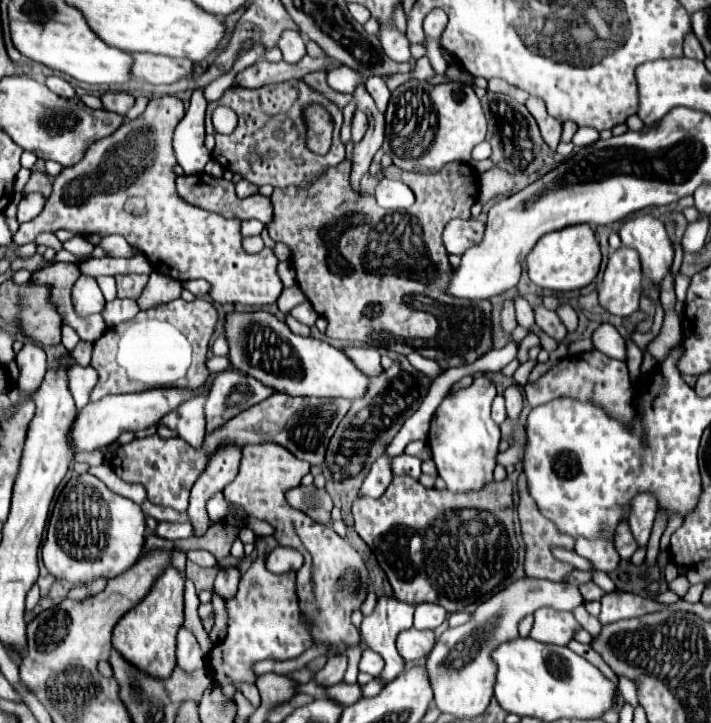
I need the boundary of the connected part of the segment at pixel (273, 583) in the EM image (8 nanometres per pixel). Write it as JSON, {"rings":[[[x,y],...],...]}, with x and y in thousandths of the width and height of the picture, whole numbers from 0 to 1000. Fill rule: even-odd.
{"rings":[[[364,766],[361,777],[347,788],[336,805],[336,819],[319,833],[322,869],[311,891],[294,902],[294,924],[311,946],[316,963],[325,968],[331,960],[328,943],[359,943],[353,918],[361,913],[406,913],[418,910],[435,896],[435,866],[423,863],[423,849],[415,822],[415,794],[378,794],[373,772]]]}

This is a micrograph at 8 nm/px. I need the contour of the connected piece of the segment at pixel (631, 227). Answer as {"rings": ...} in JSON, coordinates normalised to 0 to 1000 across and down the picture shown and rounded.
{"rings":[[[913,296],[885,299],[871,315],[876,340],[893,343],[902,351],[910,385],[924,385],[924,393],[941,376],[947,362],[947,343],[935,310]]]}

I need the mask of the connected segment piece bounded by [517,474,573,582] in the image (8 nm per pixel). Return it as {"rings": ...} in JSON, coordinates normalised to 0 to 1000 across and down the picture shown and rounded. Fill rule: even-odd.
{"rings":[[[730,658],[730,722],[733,722],[733,736],[736,736],[736,747],[741,755],[738,763],[738,791],[747,799],[769,799],[769,802],[783,802],[789,805],[789,799],[795,799],[795,794],[800,794],[800,788],[806,788],[806,783],[783,777],[775,766],[775,755],[795,755],[800,761],[806,761],[806,744],[789,744],[789,739],[783,739],[783,733],[778,733],[778,725],[769,716],[761,716],[761,708],[755,705],[750,689],[744,686],[741,675],[738,675],[738,658]]]}

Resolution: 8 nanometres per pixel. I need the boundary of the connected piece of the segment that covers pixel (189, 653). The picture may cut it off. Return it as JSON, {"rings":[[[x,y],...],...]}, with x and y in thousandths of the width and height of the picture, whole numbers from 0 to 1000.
{"rings":[[[255,866],[249,877],[249,921],[260,927],[263,932],[271,932],[274,927],[286,924],[288,918],[291,918],[291,910],[283,902],[274,877],[263,871],[260,866]]]}

